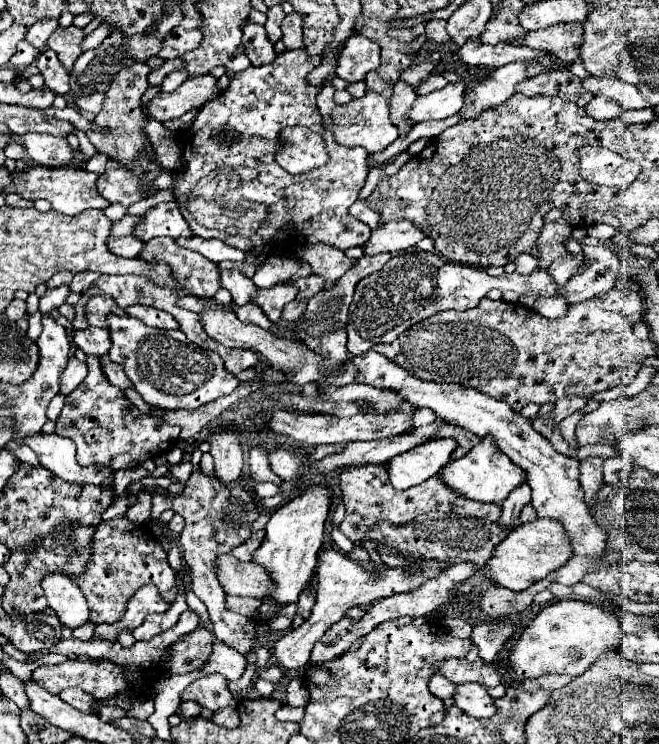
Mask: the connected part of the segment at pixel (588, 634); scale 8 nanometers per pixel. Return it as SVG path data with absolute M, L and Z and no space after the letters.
M561 600L543 608L537 618L523 630L511 648L511 666L521 678L539 678L543 674L583 674L603 652L619 648L623 630L611 610L595 602Z

